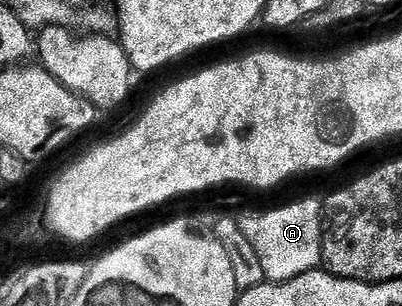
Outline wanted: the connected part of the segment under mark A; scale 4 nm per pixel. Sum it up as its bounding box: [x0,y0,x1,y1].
[240,199,325,283]

